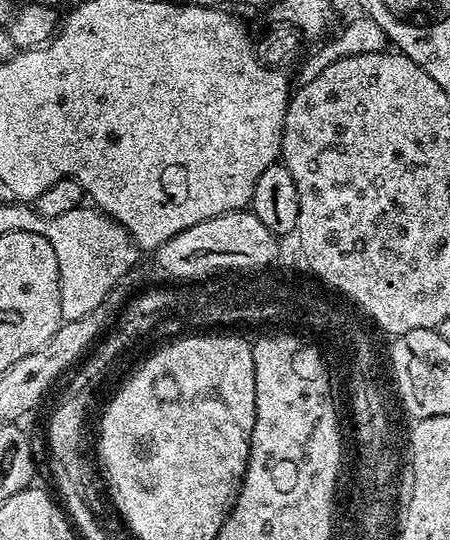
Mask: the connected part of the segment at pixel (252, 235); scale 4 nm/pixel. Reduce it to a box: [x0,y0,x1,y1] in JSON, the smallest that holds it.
[152,210,278,282]

